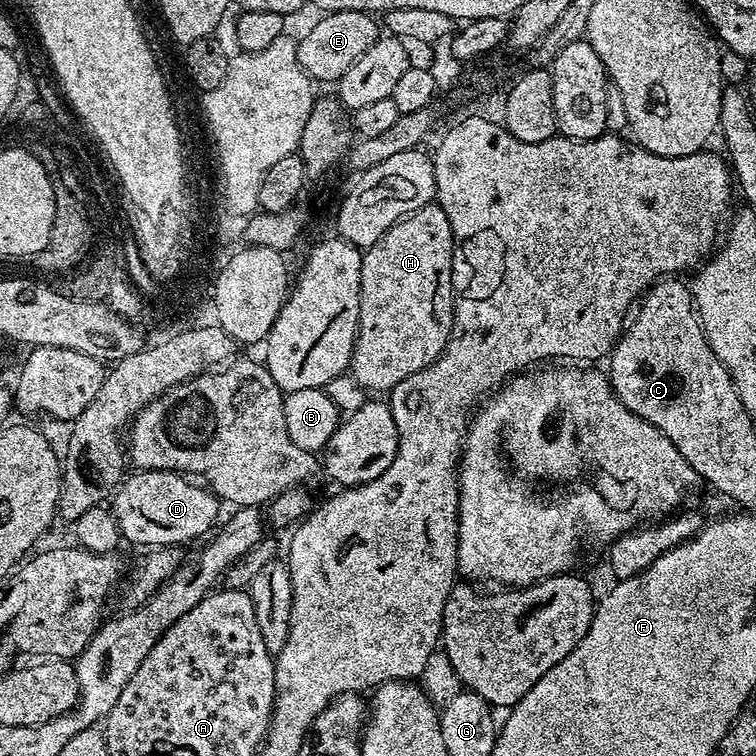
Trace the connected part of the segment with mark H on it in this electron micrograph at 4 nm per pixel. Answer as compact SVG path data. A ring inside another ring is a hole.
M433 202L398 221L362 252L362 286L350 374L372 394L391 393L398 382L435 364L452 333L452 250L456 243L446 210Z

